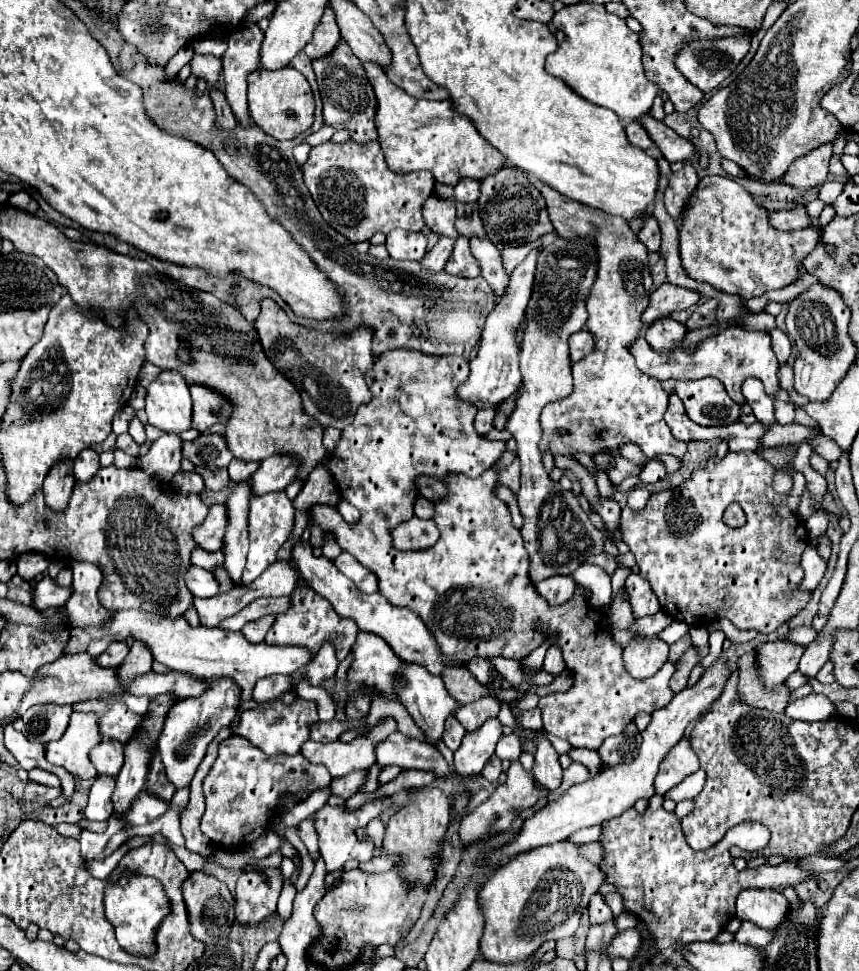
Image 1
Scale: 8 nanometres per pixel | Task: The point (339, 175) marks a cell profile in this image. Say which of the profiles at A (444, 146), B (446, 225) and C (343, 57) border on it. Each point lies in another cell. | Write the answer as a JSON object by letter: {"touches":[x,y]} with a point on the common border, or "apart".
{"A":{"touches":[401,173]},"B":{"touches":[421,209]},"C":{"touches":[362,142]}}

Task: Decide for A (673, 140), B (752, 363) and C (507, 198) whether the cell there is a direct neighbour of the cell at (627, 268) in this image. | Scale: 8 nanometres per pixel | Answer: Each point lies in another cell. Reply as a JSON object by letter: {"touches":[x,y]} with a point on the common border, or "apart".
{"A":"apart","B":{"touches":[636,364]},"C":{"touches":[546,206]}}

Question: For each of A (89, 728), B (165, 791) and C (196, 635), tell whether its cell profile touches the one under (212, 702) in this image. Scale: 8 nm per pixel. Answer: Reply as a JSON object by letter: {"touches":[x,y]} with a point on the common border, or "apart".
{"A":"apart","B":{"touches":[168,780]},"C":{"touches":[233,682]}}

